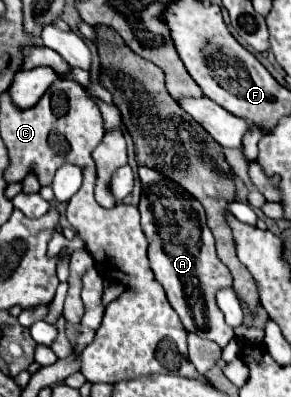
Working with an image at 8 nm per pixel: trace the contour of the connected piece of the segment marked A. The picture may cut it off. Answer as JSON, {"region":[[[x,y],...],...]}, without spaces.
{"region":[[[139,168],[139,178],[143,184],[139,202],[141,228],[149,240],[149,260],[155,278],[165,288],[167,300],[179,314],[187,332],[195,332],[225,348],[235,334],[233,328],[227,326],[215,296],[221,288],[231,286],[233,276],[215,254],[215,240],[207,228],[203,206],[177,182],[151,168]]]}

